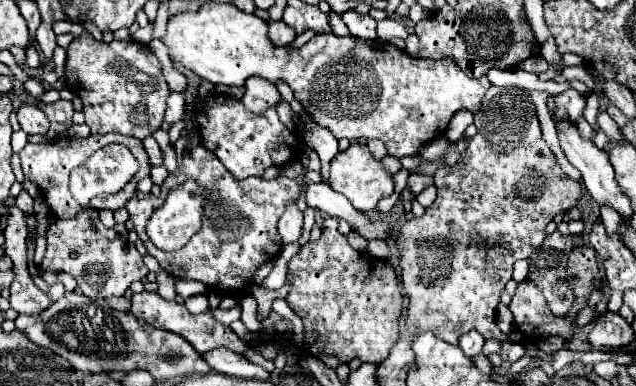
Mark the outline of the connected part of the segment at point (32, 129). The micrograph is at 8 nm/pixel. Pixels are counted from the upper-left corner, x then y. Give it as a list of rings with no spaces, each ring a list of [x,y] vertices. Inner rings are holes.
[[[22,105],[18,109],[18,121],[22,131],[26,131],[28,135],[44,135],[50,127],[48,117],[38,105]]]

